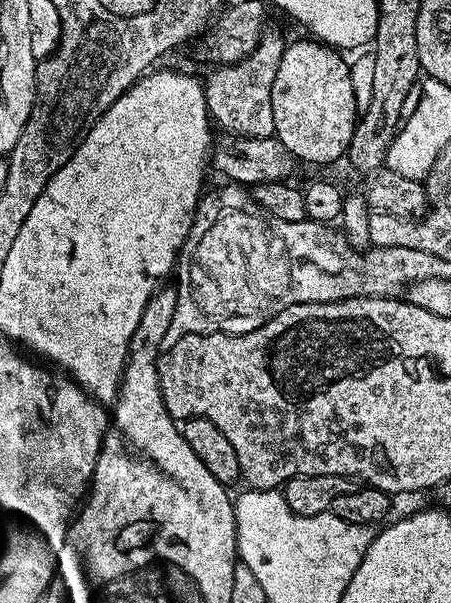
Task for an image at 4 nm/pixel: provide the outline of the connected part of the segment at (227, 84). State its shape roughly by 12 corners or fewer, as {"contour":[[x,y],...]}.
{"contour":[[266,29],[238,63],[205,76],[211,120],[274,135],[272,81],[287,40]]}

